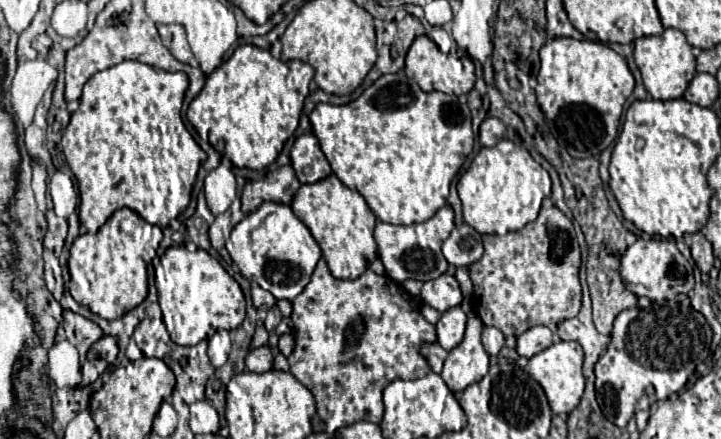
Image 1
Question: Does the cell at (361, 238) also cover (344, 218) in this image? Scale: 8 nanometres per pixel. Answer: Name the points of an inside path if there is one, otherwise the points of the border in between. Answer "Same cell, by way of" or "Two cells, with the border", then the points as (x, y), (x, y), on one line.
Same cell, by way of (360, 237)

